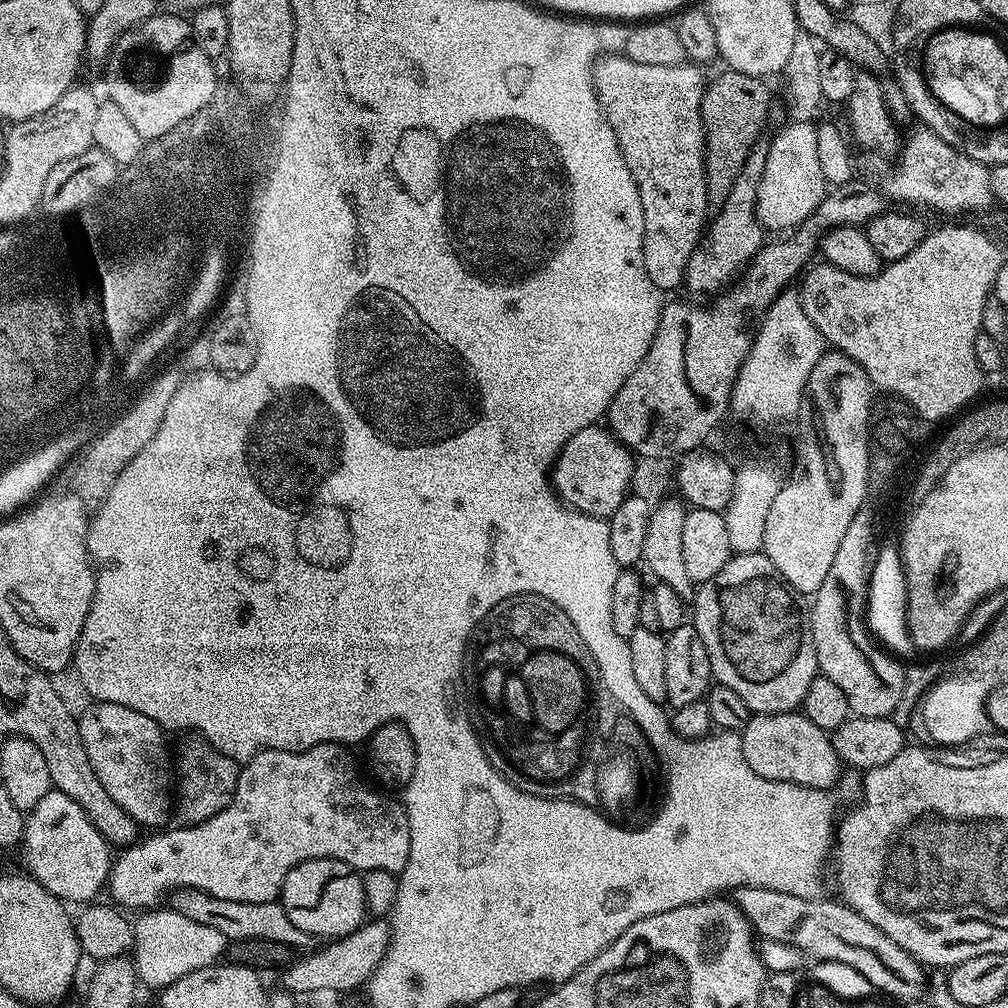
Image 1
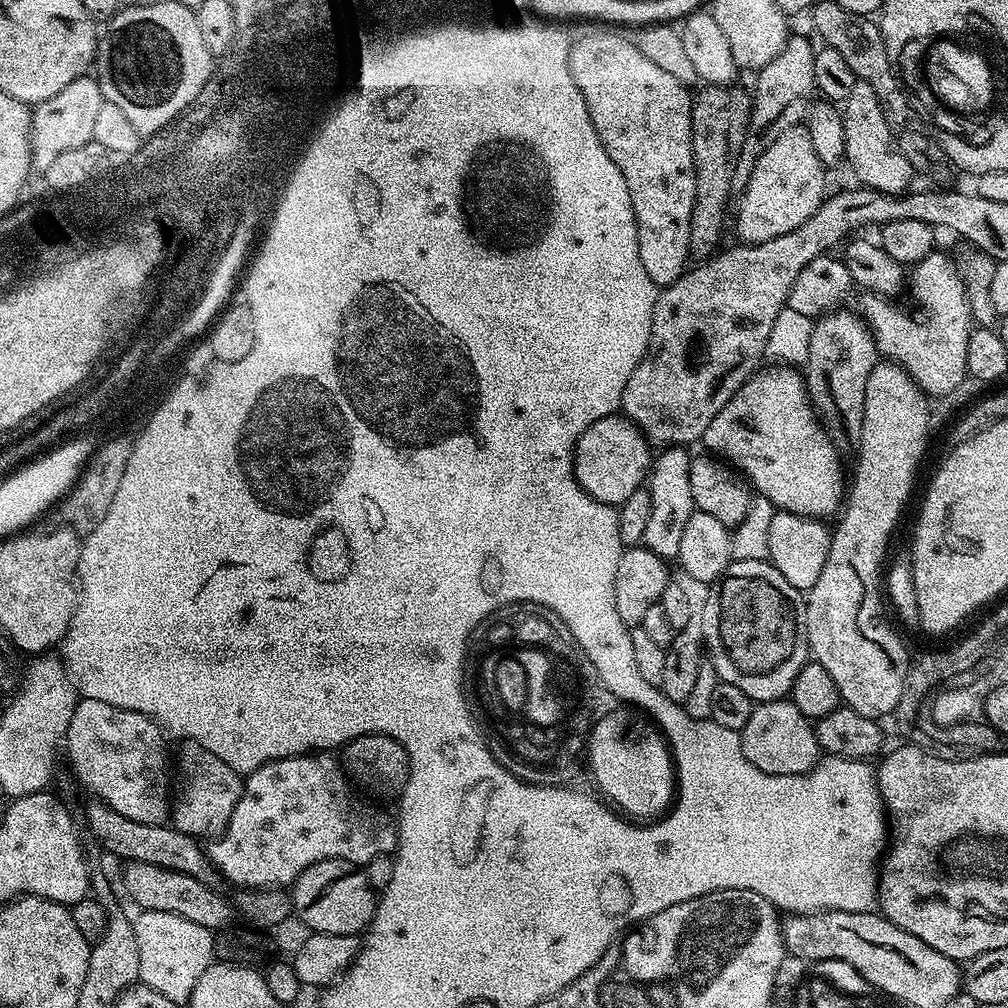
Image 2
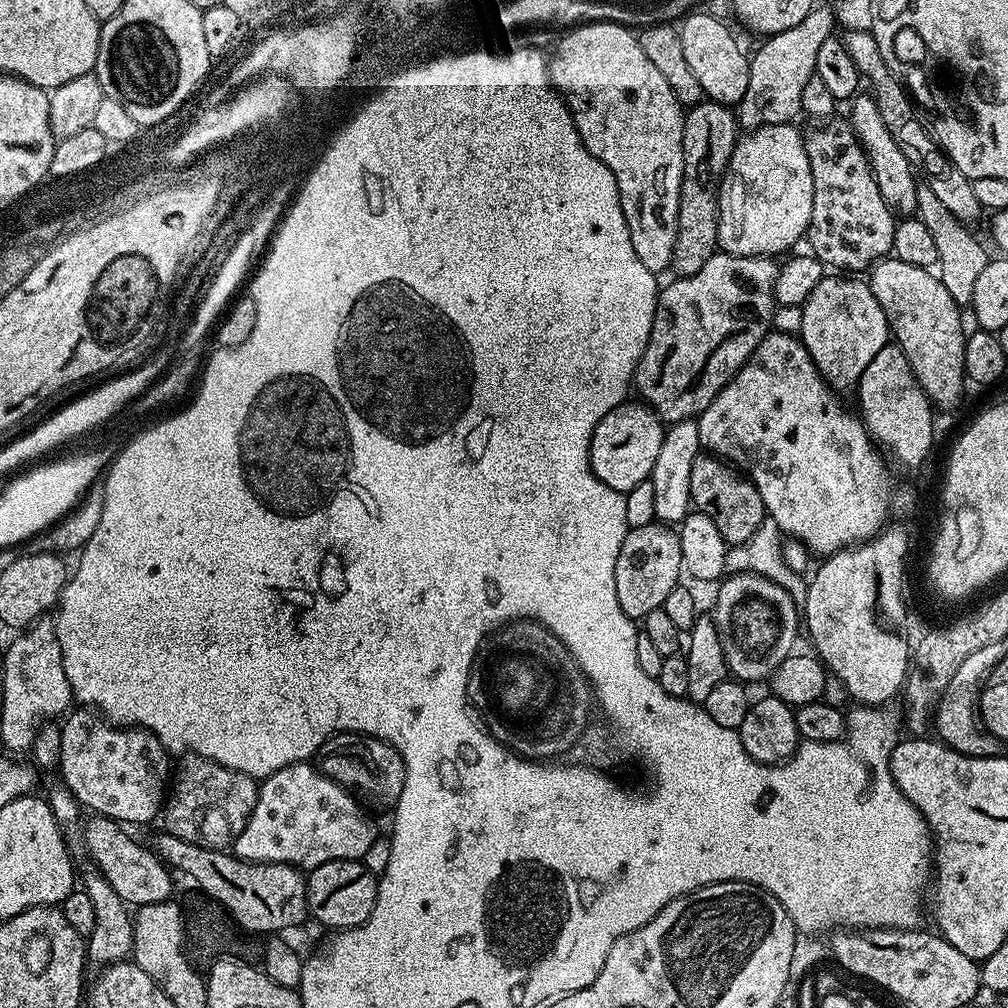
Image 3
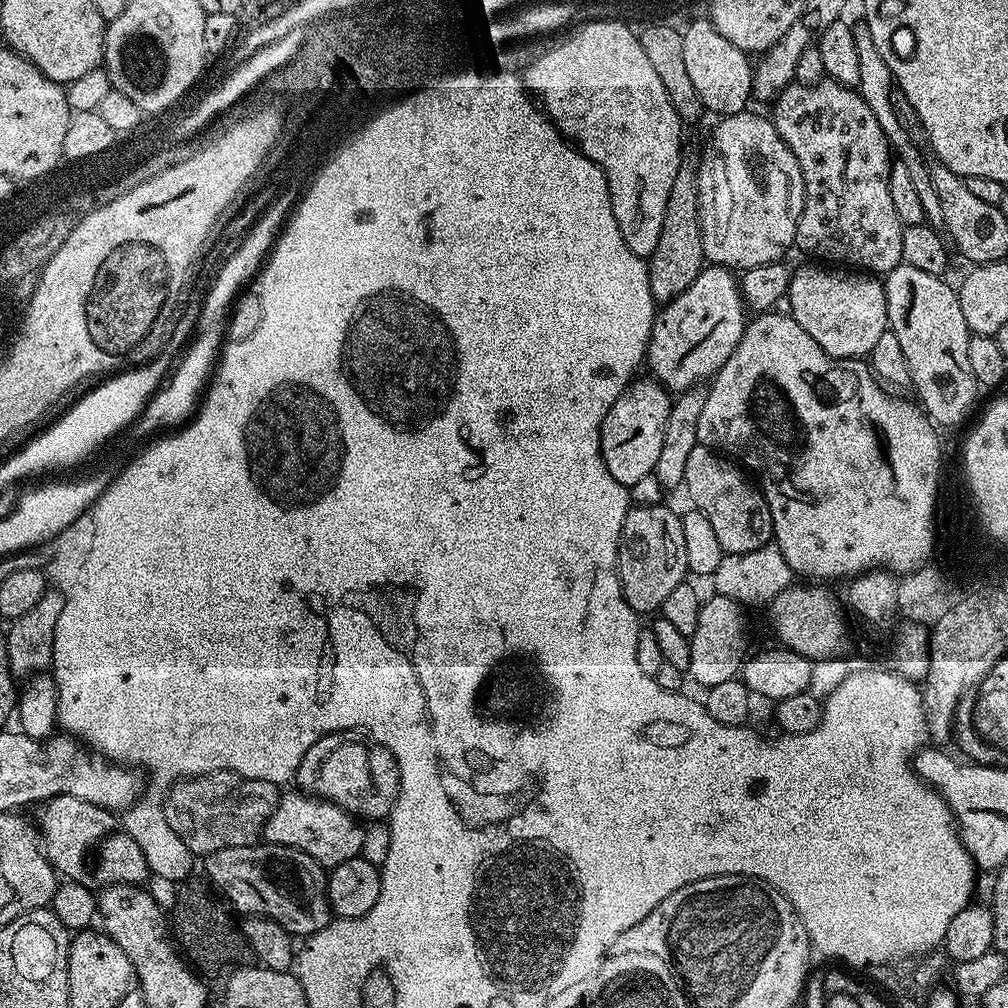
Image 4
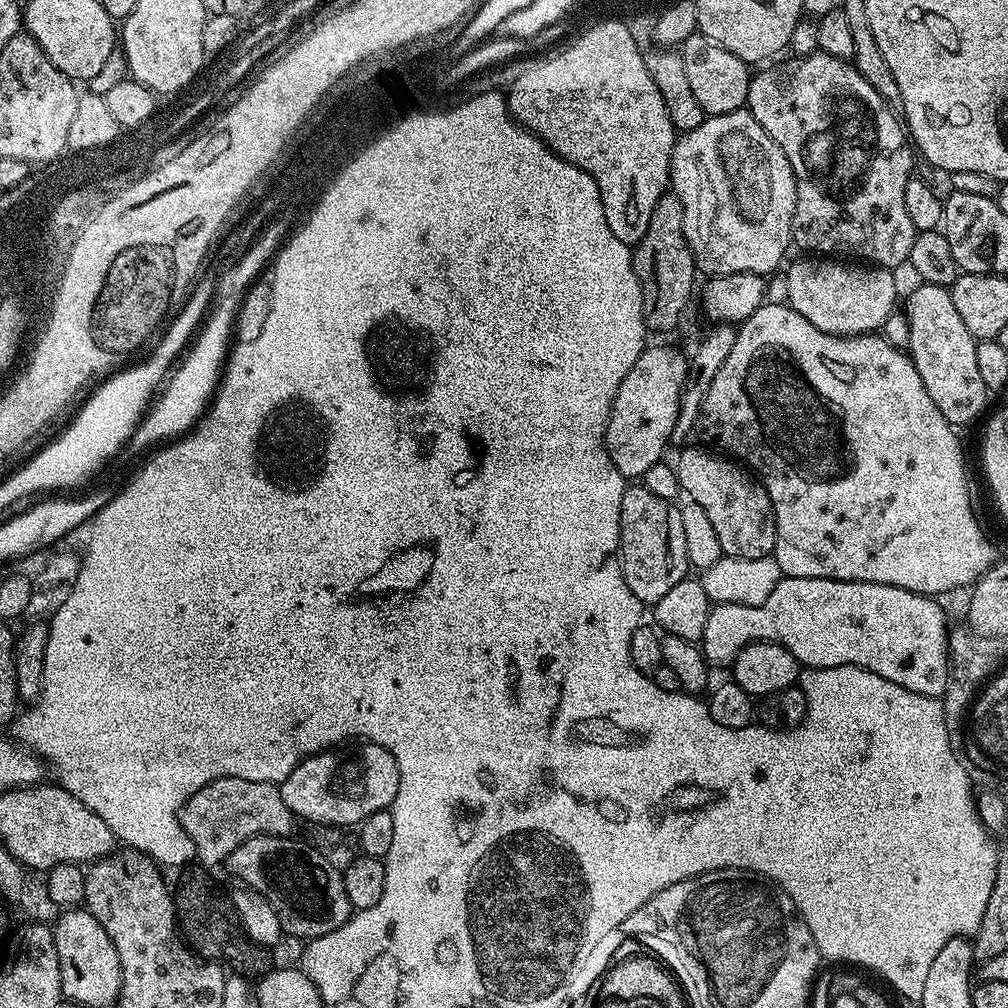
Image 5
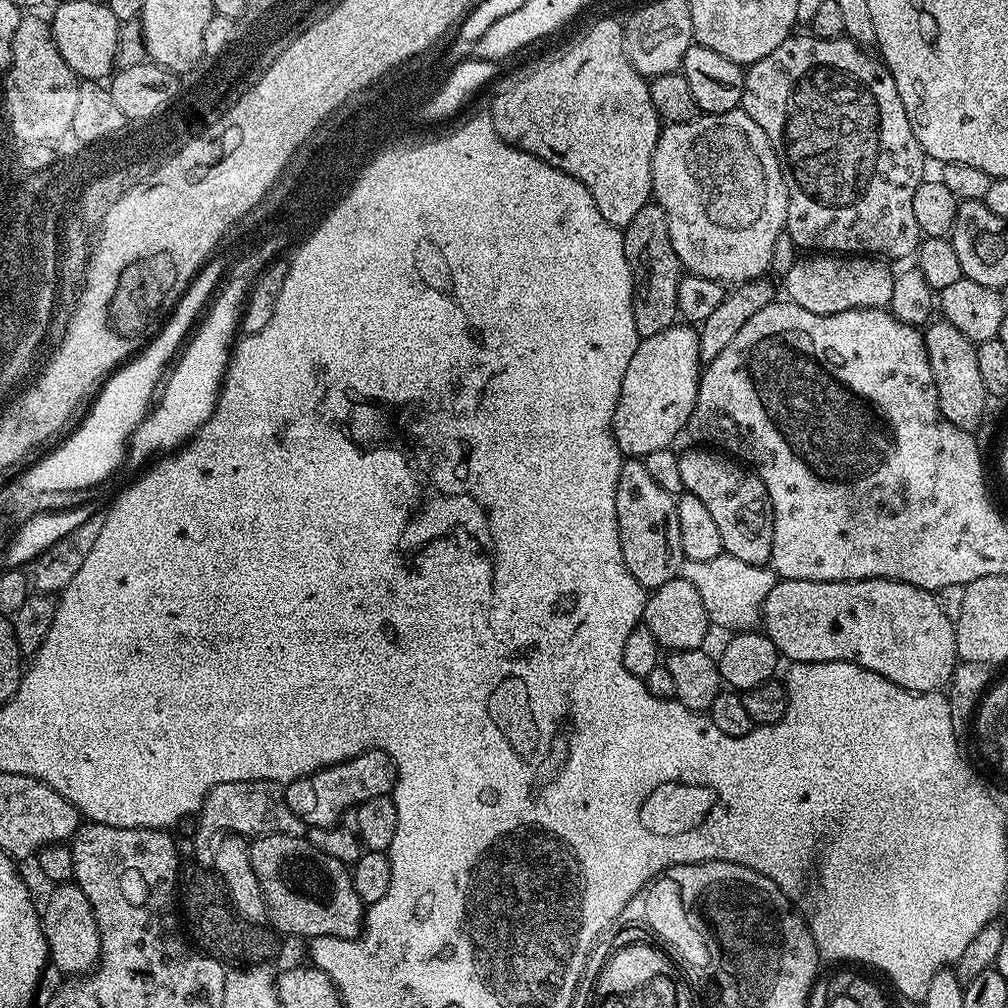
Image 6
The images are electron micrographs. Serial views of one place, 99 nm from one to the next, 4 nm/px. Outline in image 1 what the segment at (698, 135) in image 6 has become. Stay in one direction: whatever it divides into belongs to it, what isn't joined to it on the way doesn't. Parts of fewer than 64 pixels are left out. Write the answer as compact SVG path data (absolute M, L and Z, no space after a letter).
M788 124L768 144L766 154L766 170L762 174L762 186L758 186L758 202L756 217L766 230L772 228L776 234L784 234L795 230L803 224L806 218L814 214L814 210L823 202L826 195L826 185L822 178L822 169L818 163L818 134L816 124Z

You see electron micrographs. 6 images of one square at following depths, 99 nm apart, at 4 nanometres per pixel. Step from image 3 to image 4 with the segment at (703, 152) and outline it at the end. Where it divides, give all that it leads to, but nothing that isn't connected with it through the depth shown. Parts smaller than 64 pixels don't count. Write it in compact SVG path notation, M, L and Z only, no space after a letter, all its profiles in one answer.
M681 159L678 178L674 178L674 186L670 190L670 202L666 202L666 218L662 226L662 238L658 246L647 257L650 290L657 305L670 303L706 266L704 247L702 246L702 230L700 229L700 207L698 206L698 190L696 189L697 165Z

